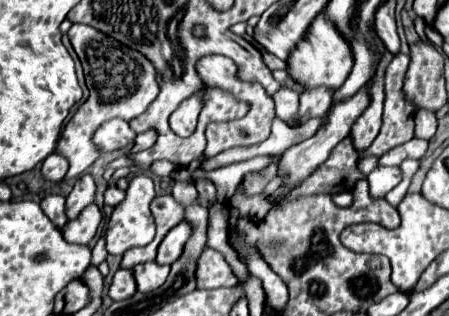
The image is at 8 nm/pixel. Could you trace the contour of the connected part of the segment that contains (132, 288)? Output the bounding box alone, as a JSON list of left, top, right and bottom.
[109,268,137,300]

